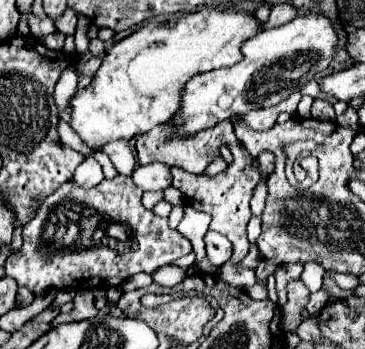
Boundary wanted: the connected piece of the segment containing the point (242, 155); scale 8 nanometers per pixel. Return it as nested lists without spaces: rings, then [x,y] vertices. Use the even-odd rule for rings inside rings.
[[[239,141],[233,147],[233,163],[219,173],[217,177],[207,177],[207,175],[189,175],[187,171],[177,171],[171,169],[173,173],[173,187],[179,189],[185,197],[185,201],[197,209],[197,211],[205,211],[213,217],[211,221],[211,231],[217,231],[221,235],[225,235],[231,243],[233,243],[233,259],[231,263],[239,263],[247,251],[249,251],[249,241],[247,238],[247,224],[251,219],[251,209],[249,209],[249,199],[251,193],[255,189],[255,185],[259,183],[259,175],[253,169],[253,161],[251,155]],[[239,205],[239,207],[235,207]]]

